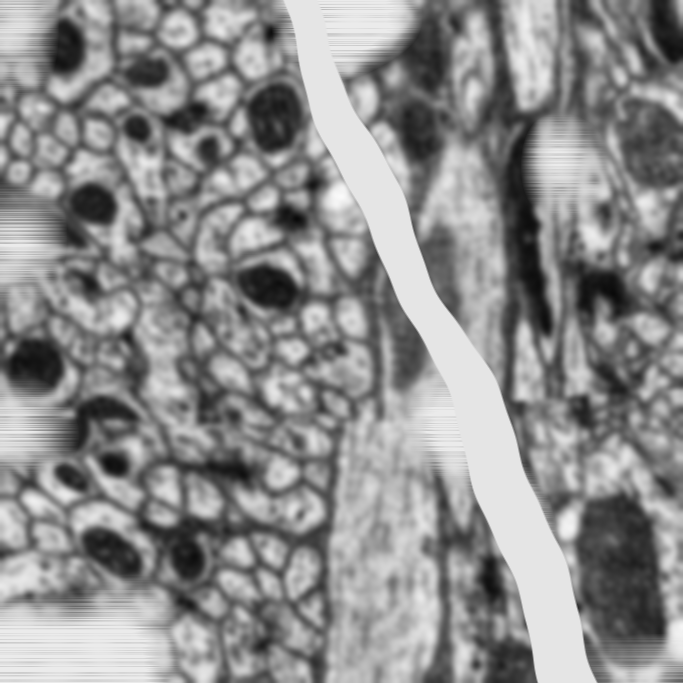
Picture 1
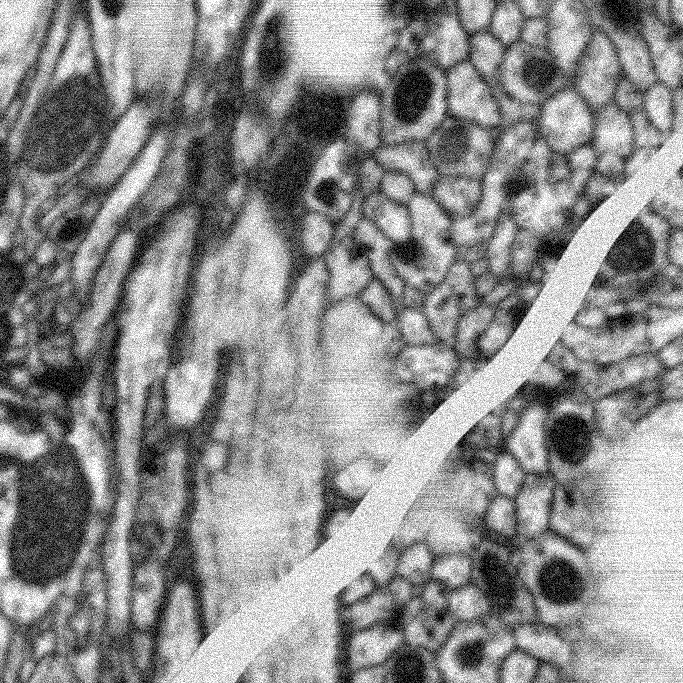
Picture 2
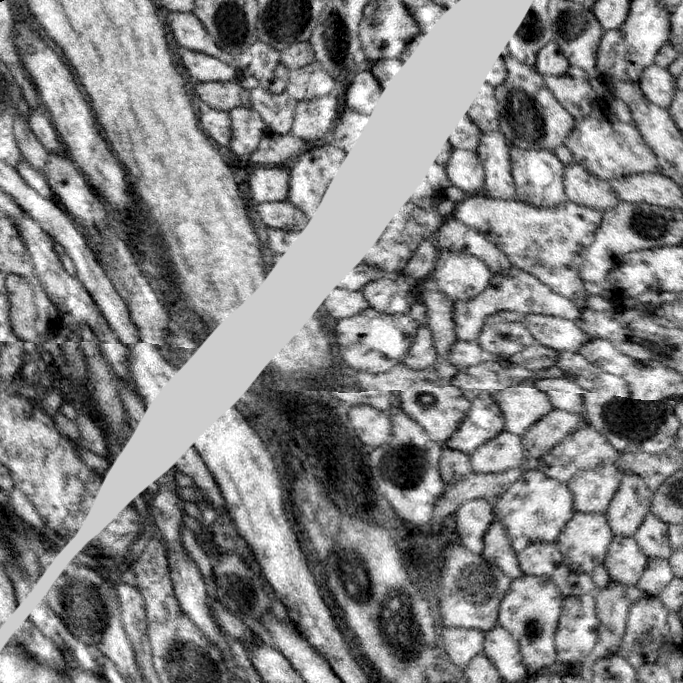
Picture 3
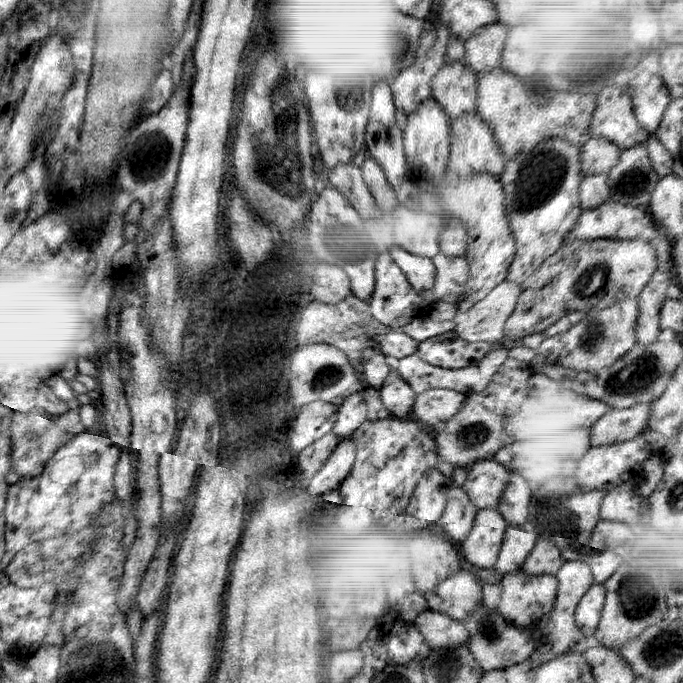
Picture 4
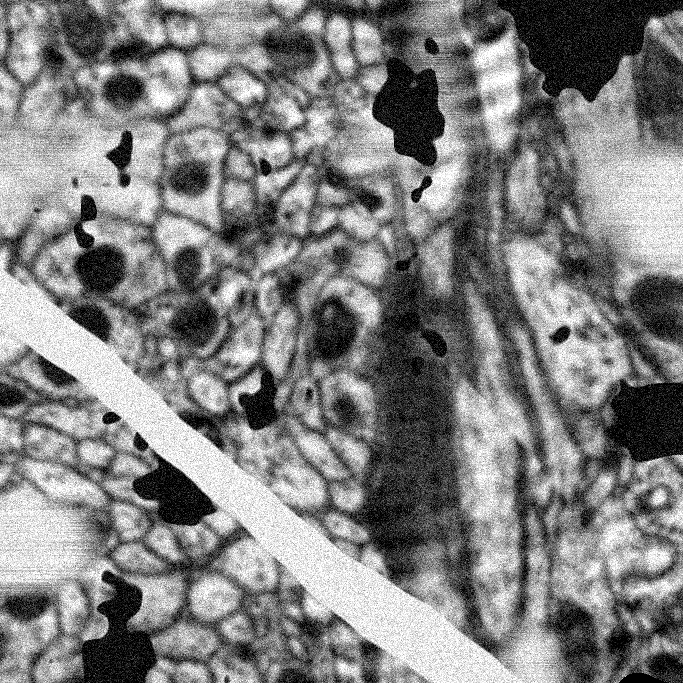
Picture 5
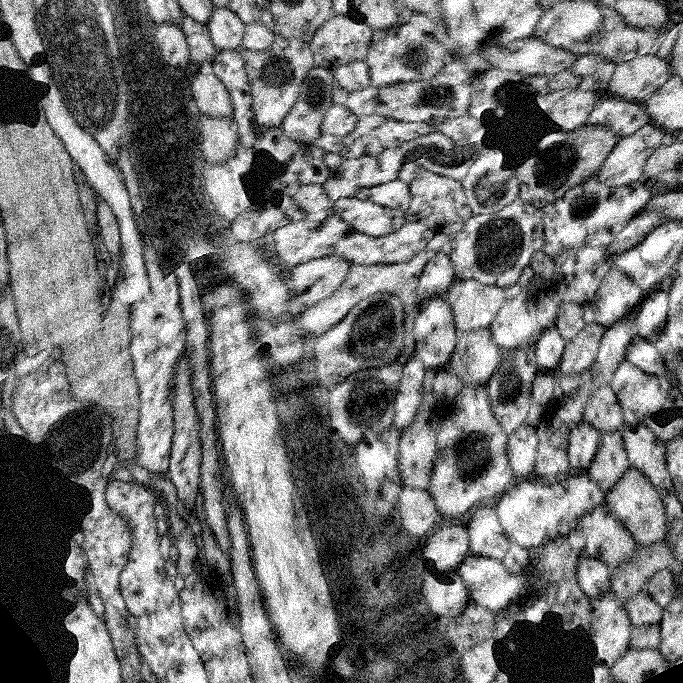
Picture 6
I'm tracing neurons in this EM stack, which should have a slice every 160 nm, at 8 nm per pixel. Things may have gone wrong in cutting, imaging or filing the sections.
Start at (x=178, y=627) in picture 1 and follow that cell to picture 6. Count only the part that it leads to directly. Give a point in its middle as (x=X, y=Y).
(x=612, y=625)

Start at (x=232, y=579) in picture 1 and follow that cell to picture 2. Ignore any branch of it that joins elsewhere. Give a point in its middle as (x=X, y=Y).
(x=453, y=571)

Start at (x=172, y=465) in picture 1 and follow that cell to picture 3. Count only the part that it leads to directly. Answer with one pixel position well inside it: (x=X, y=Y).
(x=466, y=169)

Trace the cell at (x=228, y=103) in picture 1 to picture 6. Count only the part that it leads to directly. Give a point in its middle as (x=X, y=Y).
(x=378, y=133)

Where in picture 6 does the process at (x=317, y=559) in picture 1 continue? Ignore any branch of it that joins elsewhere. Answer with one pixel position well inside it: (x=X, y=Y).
(x=492, y=586)

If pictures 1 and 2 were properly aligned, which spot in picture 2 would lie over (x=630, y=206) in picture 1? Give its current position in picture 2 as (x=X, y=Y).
(x=45, y=205)

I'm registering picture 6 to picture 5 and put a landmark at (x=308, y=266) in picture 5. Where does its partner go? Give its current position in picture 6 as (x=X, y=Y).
(x=396, y=270)

